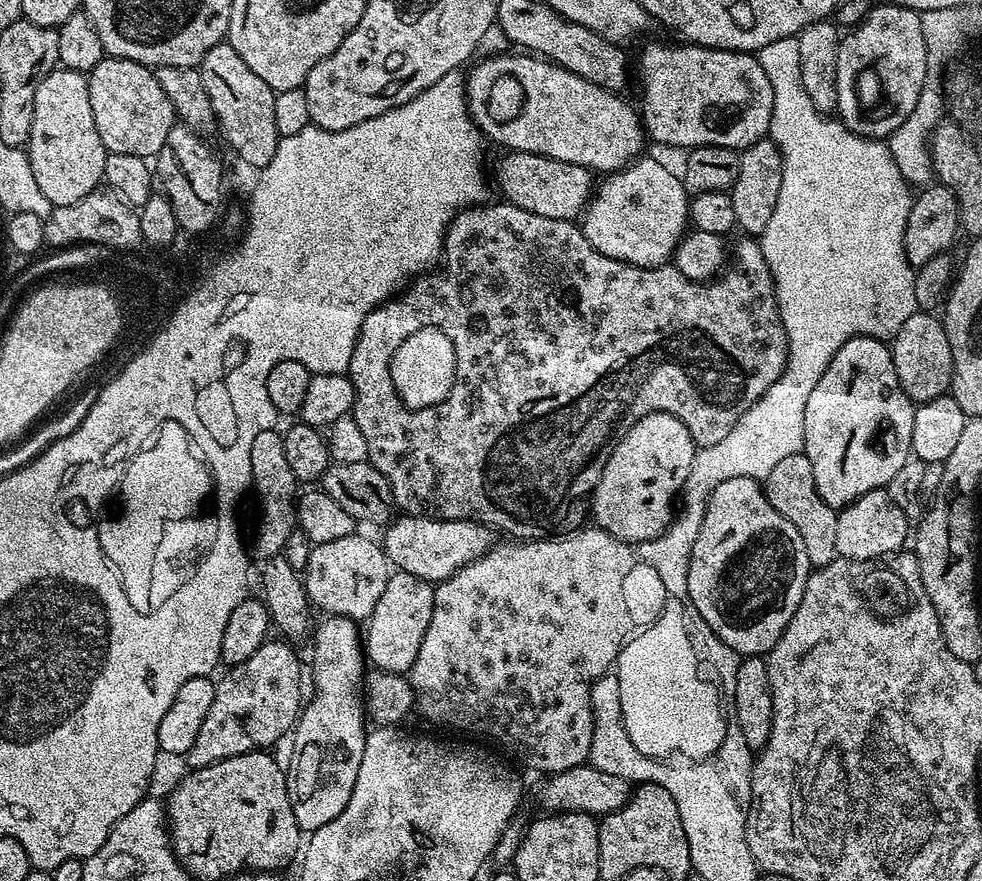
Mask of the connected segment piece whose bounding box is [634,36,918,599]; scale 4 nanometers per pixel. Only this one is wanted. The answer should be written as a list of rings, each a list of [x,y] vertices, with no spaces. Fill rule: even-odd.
[[[796,37],[782,38],[778,51],[778,143],[784,163],[782,190],[778,190],[778,206],[774,206],[774,214],[770,214],[770,222],[766,222],[766,230],[760,233],[758,243],[772,275],[780,320],[788,335],[788,364],[770,390],[766,390],[766,394],[762,394],[762,398],[758,398],[758,402],[738,418],[734,430],[730,430],[722,442],[696,449],[692,469],[680,490],[678,507],[667,532],[635,545],[636,555],[646,562],[646,566],[658,570],[662,586],[666,586],[669,596],[674,598],[688,599],[692,537],[700,529],[704,508],[714,489],[722,486],[722,482],[739,476],[763,481],[770,470],[774,470],[775,464],[782,462],[782,458],[803,452],[806,401],[814,386],[818,386],[818,378],[826,374],[834,354],[838,354],[850,338],[869,336],[875,340],[891,341],[898,330],[902,330],[902,322],[918,311],[914,298],[916,273],[904,253],[906,218],[912,209],[913,189],[902,178],[898,166],[894,166],[894,158],[884,140],[865,140],[851,132],[840,119],[818,111],[810,98],[806,98],[806,90],[802,90],[800,81]]]

